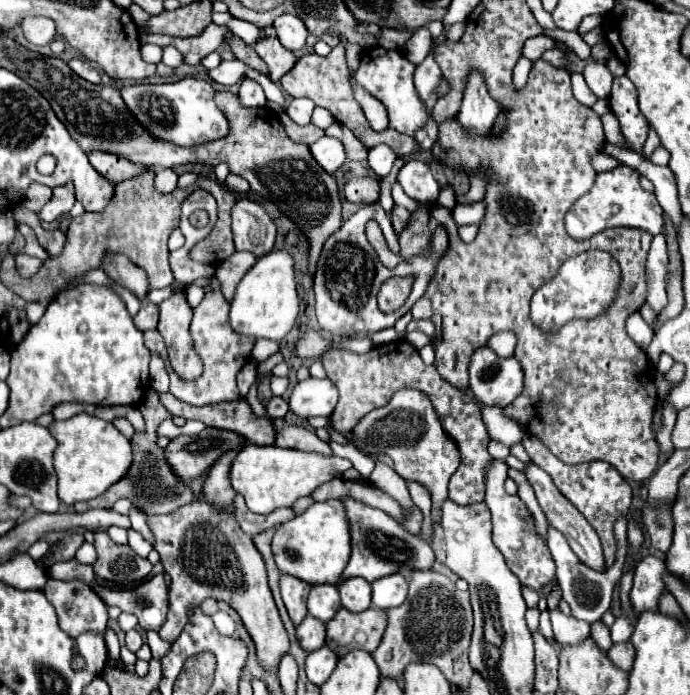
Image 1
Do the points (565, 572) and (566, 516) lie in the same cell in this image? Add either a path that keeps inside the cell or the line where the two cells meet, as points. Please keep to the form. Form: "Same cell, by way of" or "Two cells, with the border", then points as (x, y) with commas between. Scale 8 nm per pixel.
Two cells, with the border (547, 521), (550, 521), (551, 525), (555, 526), (555, 529), (560, 530), (566, 536), (570, 548), (579, 558), (579, 561), (593, 570)

